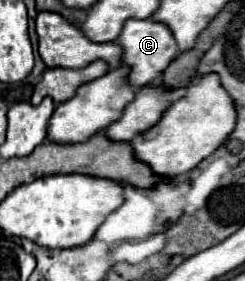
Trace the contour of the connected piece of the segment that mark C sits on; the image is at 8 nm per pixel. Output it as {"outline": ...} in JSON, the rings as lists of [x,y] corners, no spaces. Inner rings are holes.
{"outline":[[[128,19],[116,41],[124,49],[124,63],[130,65],[132,69],[128,81],[136,87],[156,81],[164,73],[164,69],[170,65],[170,61],[178,55],[176,39],[172,39],[172,31],[168,31],[164,23],[156,23],[152,19]]]}

